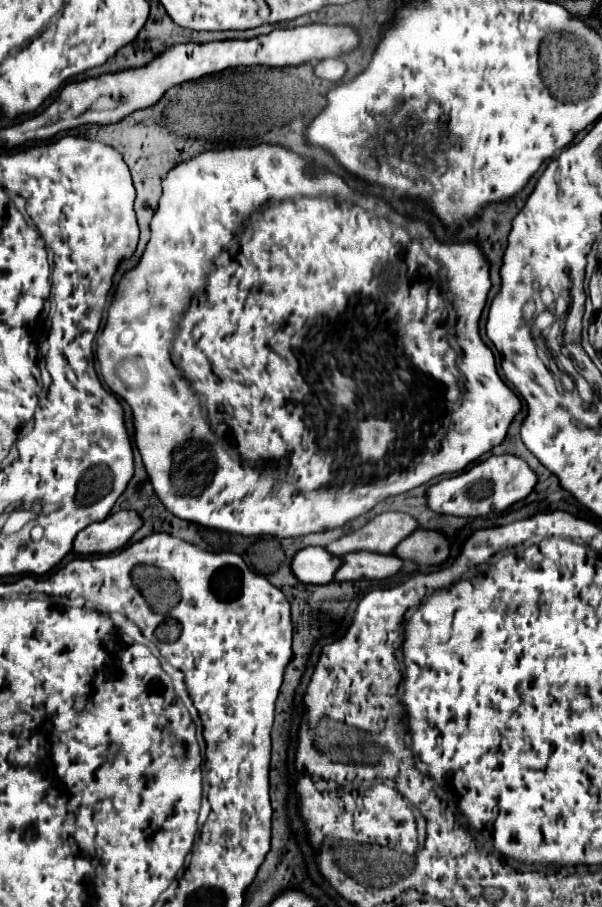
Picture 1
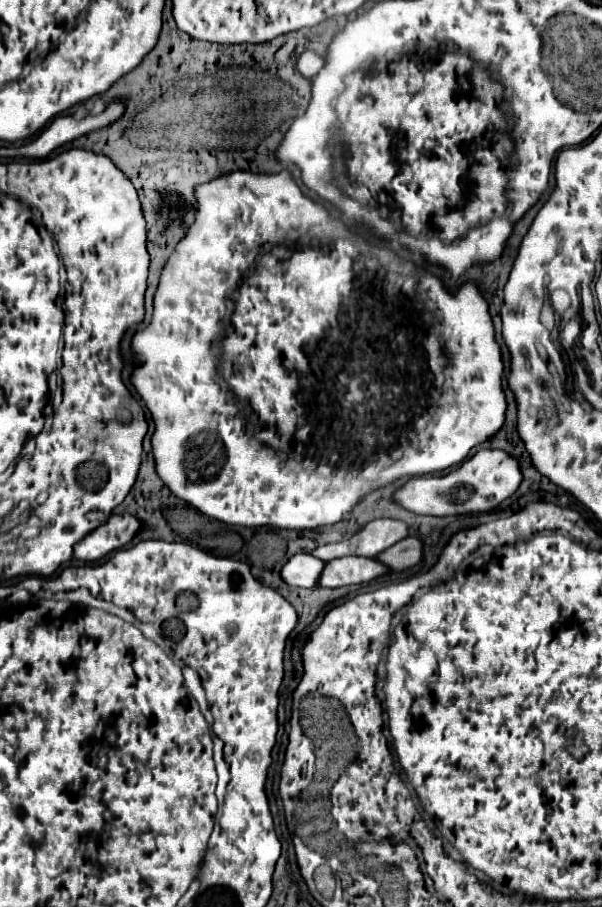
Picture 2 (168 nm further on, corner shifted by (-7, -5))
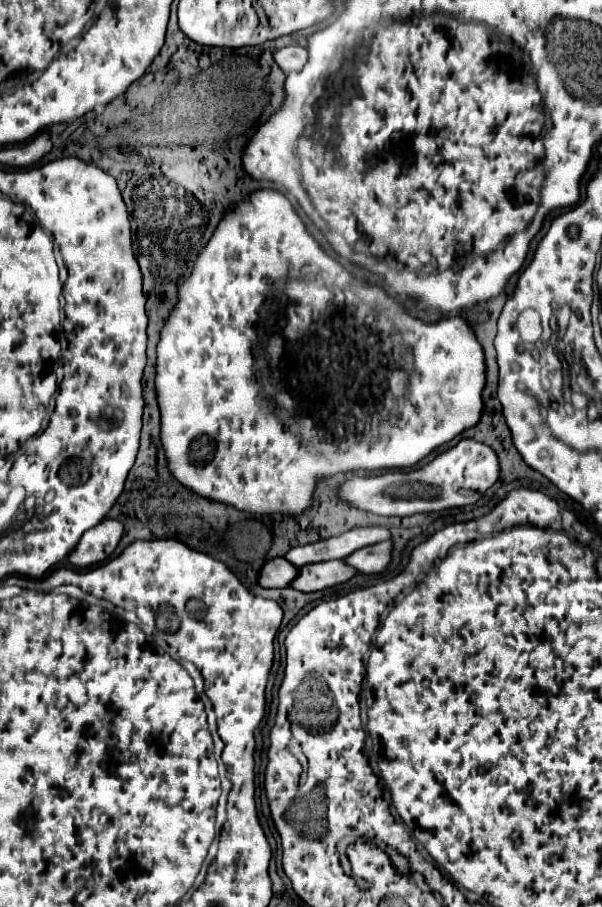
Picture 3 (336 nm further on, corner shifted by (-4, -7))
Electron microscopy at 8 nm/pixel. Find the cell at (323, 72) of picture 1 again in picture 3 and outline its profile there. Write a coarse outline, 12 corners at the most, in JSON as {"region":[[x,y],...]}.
{"region":[[298,45],[274,53],[284,73],[300,71],[308,61],[308,51]]}

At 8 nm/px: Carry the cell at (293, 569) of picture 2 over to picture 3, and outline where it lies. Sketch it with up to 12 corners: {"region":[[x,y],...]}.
{"region":[[284,557],[264,561],[260,587],[288,587],[296,567]]}

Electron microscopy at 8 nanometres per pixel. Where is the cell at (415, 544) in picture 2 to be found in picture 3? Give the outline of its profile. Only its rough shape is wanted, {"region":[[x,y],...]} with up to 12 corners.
{"region":[[392,541],[354,551],[344,563],[364,575],[382,573],[390,563]]}

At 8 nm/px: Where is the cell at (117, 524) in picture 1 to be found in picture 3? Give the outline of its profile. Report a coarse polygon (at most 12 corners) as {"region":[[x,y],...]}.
{"region":[[102,519],[80,537],[68,561],[90,567],[108,559],[122,537],[120,521]]}

